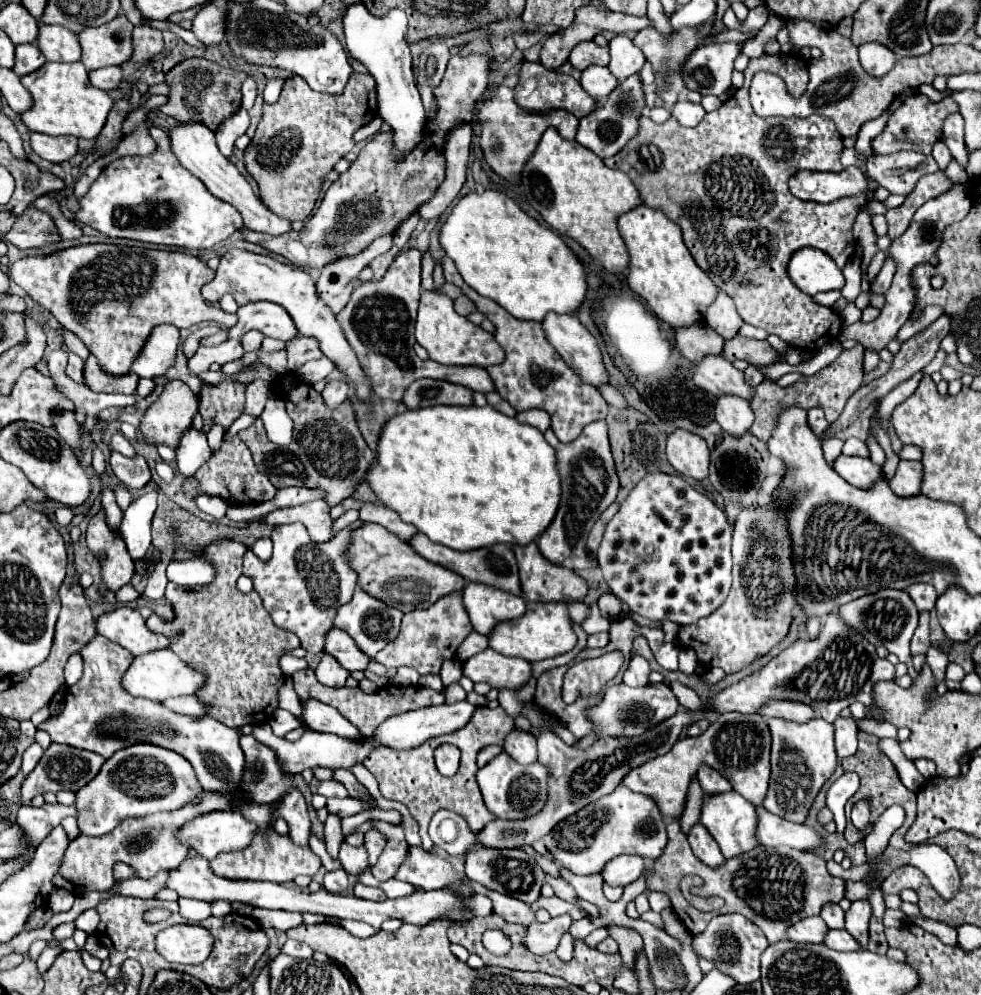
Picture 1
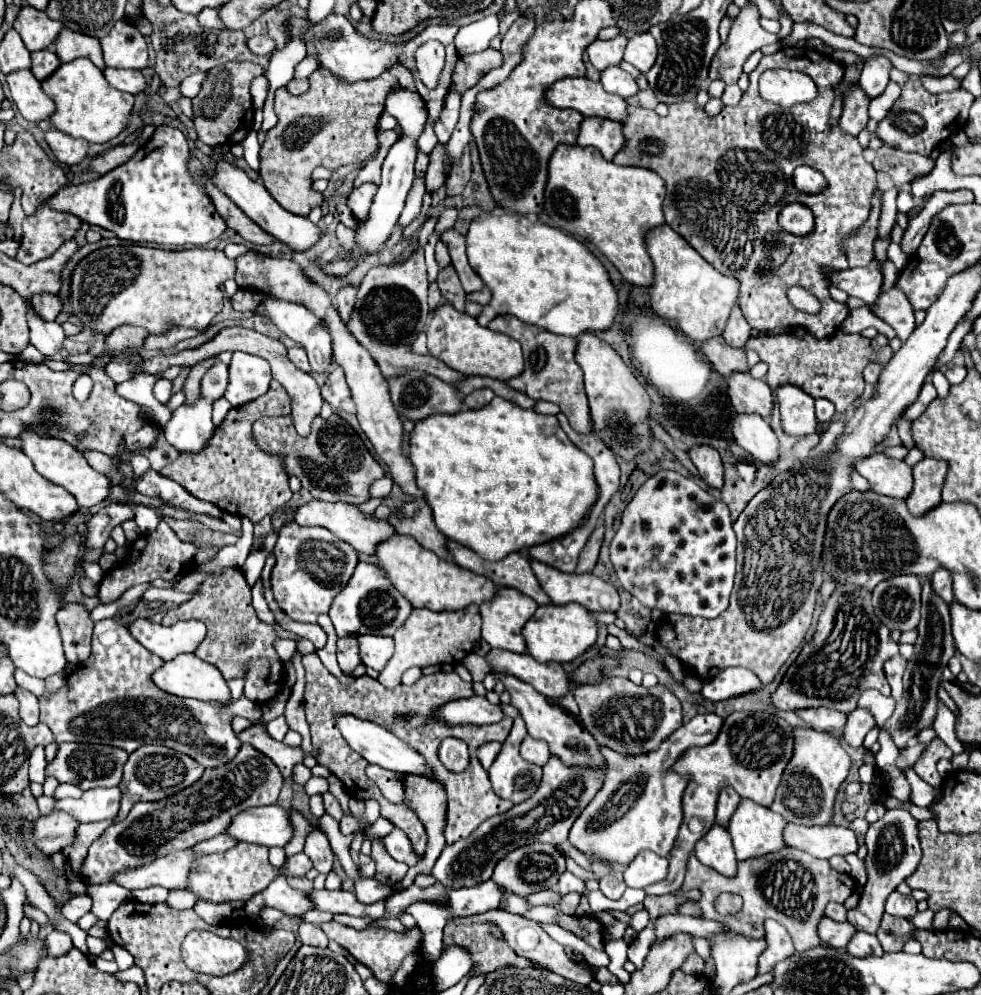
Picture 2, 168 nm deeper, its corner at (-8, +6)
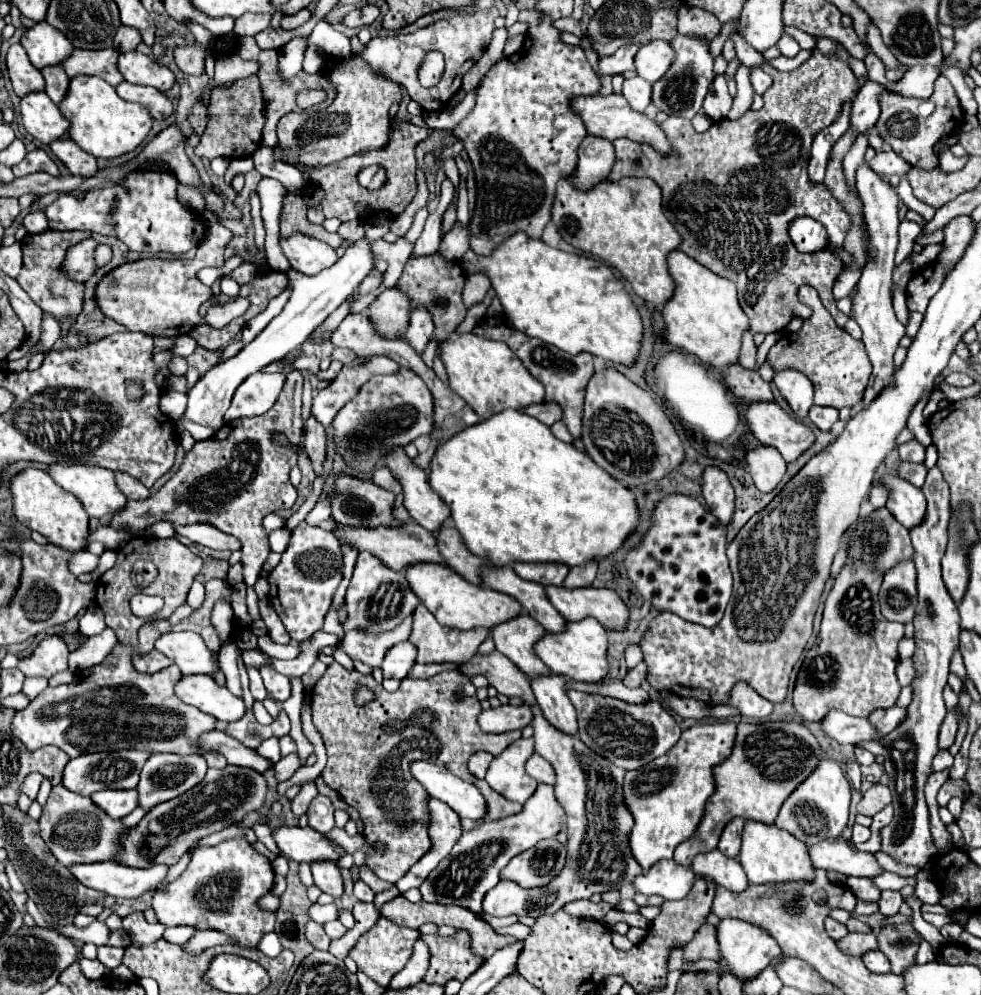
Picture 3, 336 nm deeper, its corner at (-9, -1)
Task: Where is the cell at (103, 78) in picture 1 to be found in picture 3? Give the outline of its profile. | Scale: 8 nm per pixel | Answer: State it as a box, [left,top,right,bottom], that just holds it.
[116,82,174,120]

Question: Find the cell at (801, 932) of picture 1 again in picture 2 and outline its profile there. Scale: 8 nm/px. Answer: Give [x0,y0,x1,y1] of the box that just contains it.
[817,917,855,947]

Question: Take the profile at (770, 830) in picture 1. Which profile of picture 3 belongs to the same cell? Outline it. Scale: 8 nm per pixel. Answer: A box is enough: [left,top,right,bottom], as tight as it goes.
[810,838,884,878]

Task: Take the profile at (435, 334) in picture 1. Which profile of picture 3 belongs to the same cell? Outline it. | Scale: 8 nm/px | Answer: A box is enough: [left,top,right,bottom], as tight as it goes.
[440,332,544,420]

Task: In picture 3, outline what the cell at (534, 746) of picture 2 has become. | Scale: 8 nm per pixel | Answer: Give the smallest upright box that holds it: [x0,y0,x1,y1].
[526,754,556,786]

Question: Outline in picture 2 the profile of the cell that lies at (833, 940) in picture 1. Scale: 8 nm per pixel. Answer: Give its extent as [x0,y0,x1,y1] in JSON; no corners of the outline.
[847,931,883,957]

